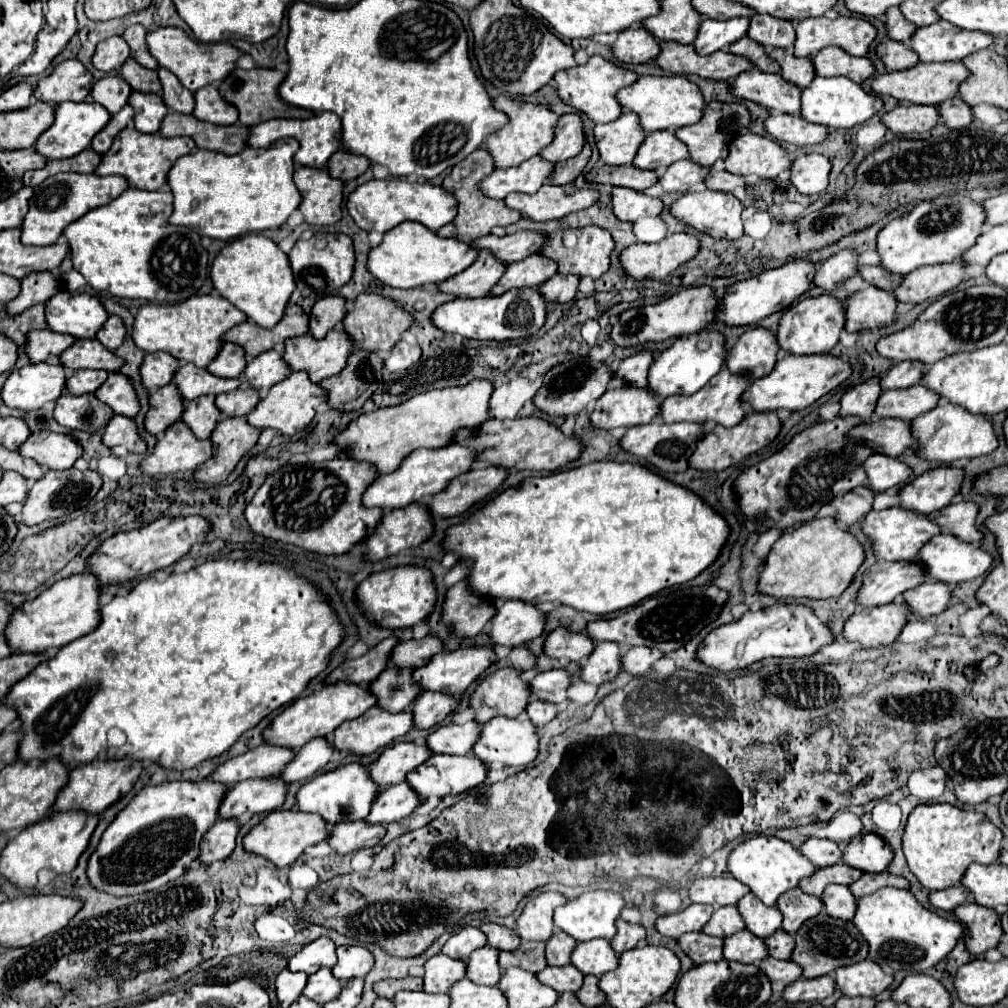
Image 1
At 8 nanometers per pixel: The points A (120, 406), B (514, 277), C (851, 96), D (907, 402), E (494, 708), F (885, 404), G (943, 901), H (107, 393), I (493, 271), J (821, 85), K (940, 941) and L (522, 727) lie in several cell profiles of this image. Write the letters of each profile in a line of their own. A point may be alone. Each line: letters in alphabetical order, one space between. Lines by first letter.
A H
B
C J
D F
E
G
I
K
L

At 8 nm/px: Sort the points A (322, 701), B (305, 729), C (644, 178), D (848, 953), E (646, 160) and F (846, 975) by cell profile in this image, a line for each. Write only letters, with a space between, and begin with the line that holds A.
A B
C
D
E
F

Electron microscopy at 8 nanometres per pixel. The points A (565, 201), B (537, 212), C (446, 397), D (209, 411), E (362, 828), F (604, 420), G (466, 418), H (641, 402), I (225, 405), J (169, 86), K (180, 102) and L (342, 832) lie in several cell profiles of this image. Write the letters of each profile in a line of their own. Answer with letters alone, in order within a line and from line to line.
A B
C G
D
E L
F H
I
J K

